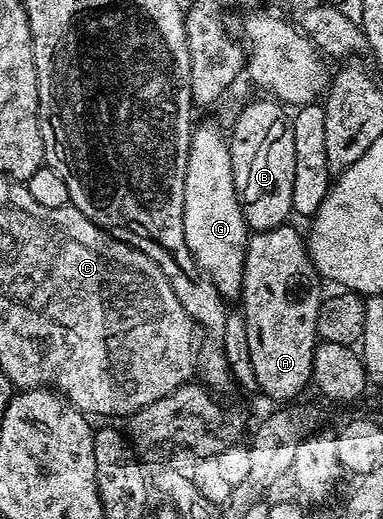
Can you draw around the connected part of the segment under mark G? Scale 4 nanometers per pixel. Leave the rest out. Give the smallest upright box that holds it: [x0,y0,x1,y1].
[183,124,251,301]

